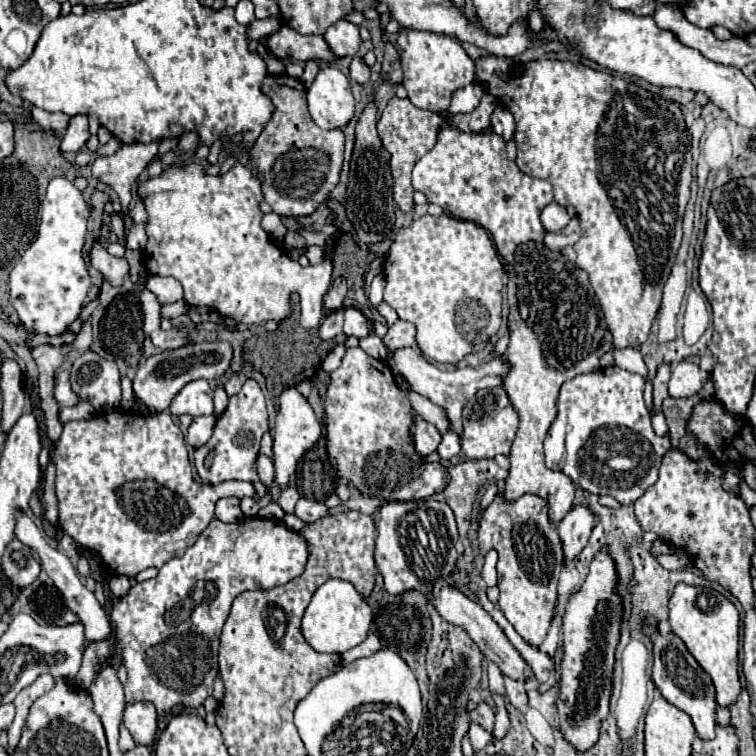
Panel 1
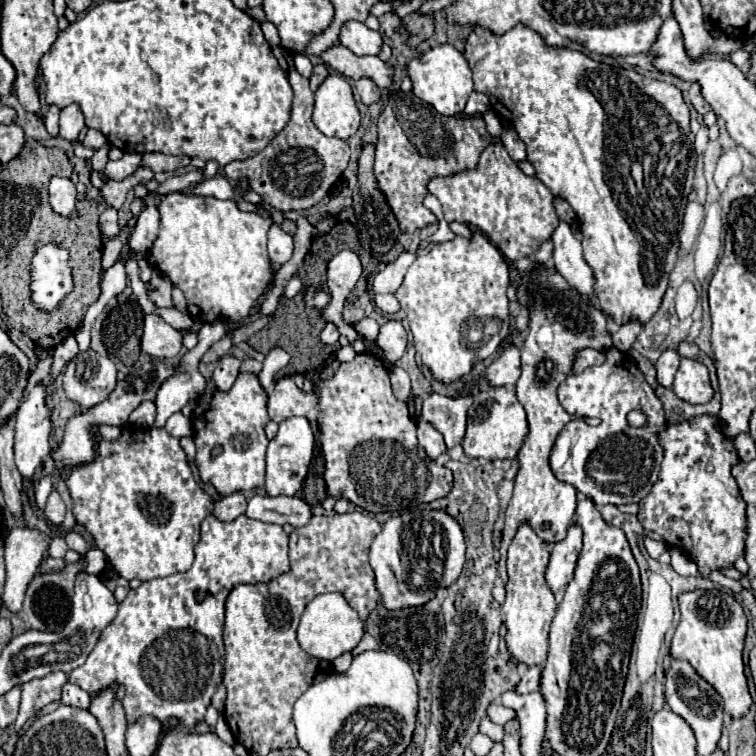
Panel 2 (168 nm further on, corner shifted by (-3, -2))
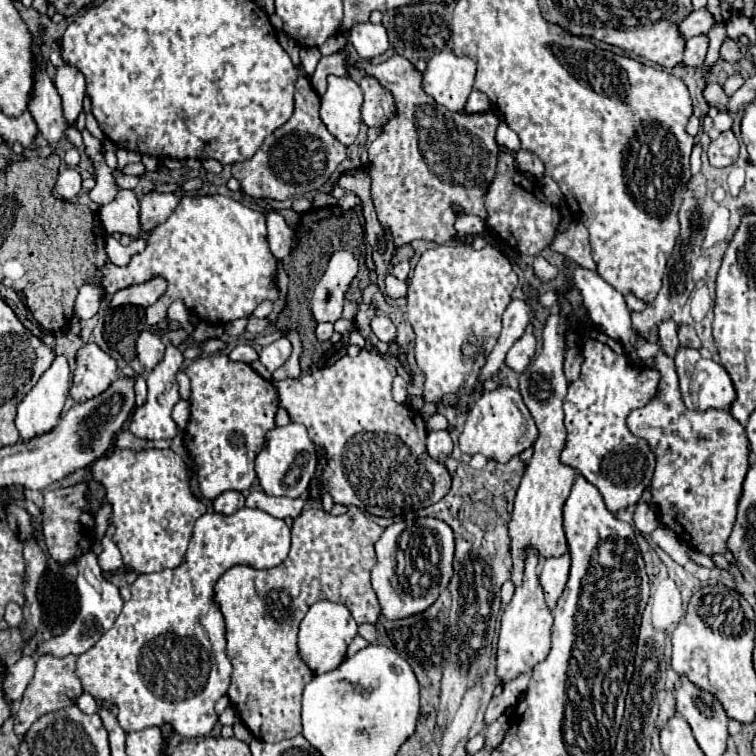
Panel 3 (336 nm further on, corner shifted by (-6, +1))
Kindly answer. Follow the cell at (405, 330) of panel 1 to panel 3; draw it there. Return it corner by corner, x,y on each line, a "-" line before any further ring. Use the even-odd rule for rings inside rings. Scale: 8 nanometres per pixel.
379,315
379,317
375,317
375,319
371,321
371,331
373,331
381,341
387,341
387,343
395,341
395,337
397,337
397,329
395,329
393,321
391,321
389,317
385,317
385,315

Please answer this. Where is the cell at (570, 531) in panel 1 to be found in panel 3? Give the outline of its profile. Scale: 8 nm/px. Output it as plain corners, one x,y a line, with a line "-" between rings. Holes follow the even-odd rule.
569,555
549,557
541,565
539,581
541,581
549,609
553,609
557,605
557,599
561,597
561,593
565,589
565,583
567,583
567,577
569,577
569,565
571,565

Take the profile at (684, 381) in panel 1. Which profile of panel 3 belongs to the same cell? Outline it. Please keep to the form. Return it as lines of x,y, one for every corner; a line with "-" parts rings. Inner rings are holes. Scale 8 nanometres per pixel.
679,347
677,349
675,367
677,367
677,375
679,375
681,397
689,409
695,409
695,411
707,411
707,409
729,411
731,409
731,403
735,401
737,395
735,395
733,381
731,381
729,373
725,371
725,367
721,367
713,359
701,357
701,353
697,349
691,349
691,347

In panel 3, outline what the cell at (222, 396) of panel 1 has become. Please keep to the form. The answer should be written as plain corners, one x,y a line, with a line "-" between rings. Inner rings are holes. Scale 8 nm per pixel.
239,343
239,345
229,353
229,357
231,357
233,361
245,361
245,363
253,363
253,361
259,359
257,351
255,351
251,345
247,345
247,343

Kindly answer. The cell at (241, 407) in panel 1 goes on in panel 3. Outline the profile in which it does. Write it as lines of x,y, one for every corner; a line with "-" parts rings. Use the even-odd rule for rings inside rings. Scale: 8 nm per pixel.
223,353
195,359
185,373
191,379
191,419
185,435
191,435
193,441
189,455
195,461
199,491
203,497
215,499
229,489
249,489
257,477
253,463
263,449
265,433
275,427
277,389
247,363
231,361

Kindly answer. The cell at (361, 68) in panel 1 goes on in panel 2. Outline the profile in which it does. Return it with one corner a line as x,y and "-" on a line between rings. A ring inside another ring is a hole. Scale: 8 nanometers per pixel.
368,78
356,80
356,90
358,90
358,94
366,106
380,100
380,88
374,84
374,80
368,80

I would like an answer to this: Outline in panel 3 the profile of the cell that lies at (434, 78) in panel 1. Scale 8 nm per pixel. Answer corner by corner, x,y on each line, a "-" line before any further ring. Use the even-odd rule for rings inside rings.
451,51
433,55
423,73
423,89
439,105
451,111
463,111
469,93
473,91
475,61
457,57

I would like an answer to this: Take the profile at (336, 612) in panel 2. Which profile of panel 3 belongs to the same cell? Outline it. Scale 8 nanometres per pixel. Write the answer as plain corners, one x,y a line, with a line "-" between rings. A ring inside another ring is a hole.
317,601
315,605
309,607
305,619
299,625
299,639
297,639
299,657
315,675
327,673
331,669
337,669
345,661
347,647
355,635
357,635
357,623
345,605
333,601

